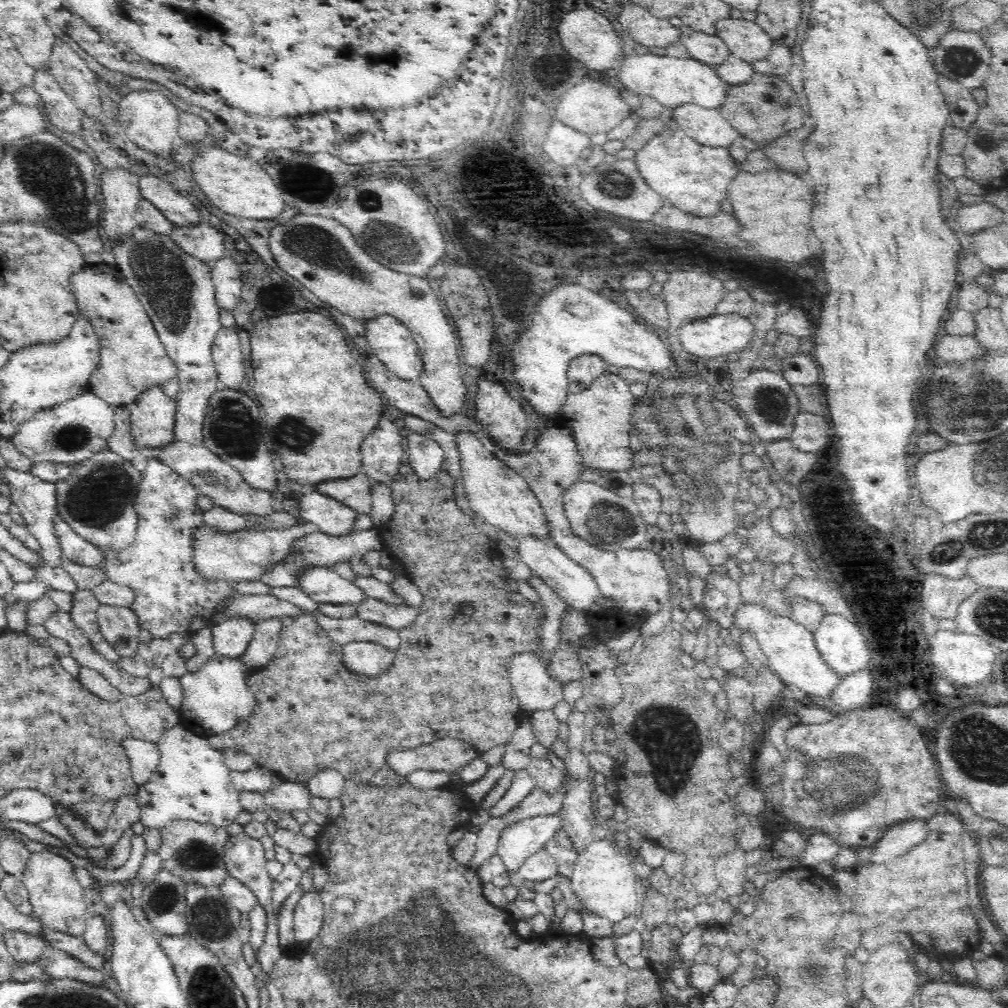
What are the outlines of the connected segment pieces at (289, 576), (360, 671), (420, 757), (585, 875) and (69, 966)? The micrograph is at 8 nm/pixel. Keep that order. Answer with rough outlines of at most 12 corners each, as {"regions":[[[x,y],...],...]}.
{"regions":[[[378,528],[318,532],[294,542],[259,581],[298,587],[310,567],[330,569],[384,550]],[[371,642],[341,648],[344,664],[357,675],[386,672],[395,651]],[[440,739],[390,750],[397,775],[454,772],[479,756],[462,740]],[[599,838],[570,881],[586,911],[614,924],[638,908],[632,858]],[[47,947],[37,962],[56,979],[104,987],[102,971]]]}

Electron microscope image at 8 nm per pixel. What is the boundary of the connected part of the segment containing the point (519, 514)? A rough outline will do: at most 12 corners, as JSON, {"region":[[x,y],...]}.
{"region":[[457,434],[477,522],[516,540],[552,542],[528,482]]}

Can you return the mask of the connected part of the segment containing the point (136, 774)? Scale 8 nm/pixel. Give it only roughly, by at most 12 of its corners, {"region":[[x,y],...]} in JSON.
{"region":[[126,737],[122,746],[136,784],[159,765],[157,743]]}

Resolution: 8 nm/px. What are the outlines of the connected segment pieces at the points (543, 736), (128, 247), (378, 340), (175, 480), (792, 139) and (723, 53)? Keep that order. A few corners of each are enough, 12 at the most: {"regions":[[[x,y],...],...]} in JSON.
{"regions":[[[553,710],[529,715],[536,742],[548,748],[552,765],[562,772],[564,761],[553,751],[560,722]],[[170,234],[115,238],[115,267],[180,368],[176,440],[204,446],[220,329],[211,263]],[[390,315],[365,322],[366,350],[401,379],[420,384],[423,358]],[[148,459],[134,543],[96,569],[156,639],[211,626],[238,580],[197,571],[200,492]],[[806,124],[762,146],[777,167],[808,172]],[[693,31],[679,41],[710,66],[731,53],[718,35]]]}

